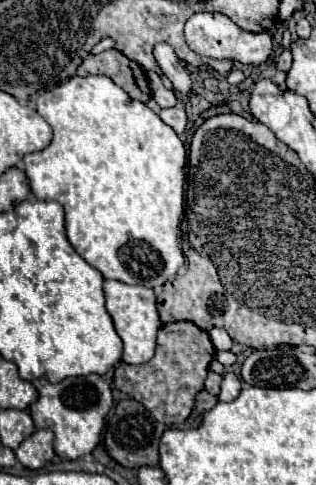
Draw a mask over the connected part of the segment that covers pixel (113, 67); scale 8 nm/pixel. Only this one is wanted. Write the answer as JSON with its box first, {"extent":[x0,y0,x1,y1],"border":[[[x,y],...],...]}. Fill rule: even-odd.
{"extent":[77,50,151,104],"border":[[[107,50],[101,54],[89,54],[83,64],[77,68],[79,76],[99,74],[109,76],[115,84],[119,84],[131,98],[147,104],[151,98],[151,88],[147,80],[147,72],[123,56],[119,50]]]}

